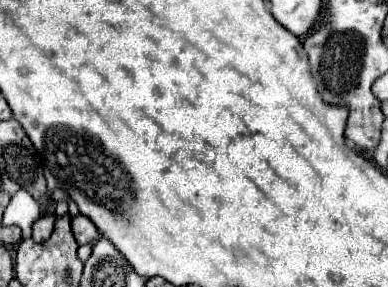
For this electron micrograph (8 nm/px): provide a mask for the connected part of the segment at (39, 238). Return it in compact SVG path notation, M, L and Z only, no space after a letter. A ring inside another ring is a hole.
M53 215L39 217L33 223L33 241L37 241L37 243L47 241L51 237L51 233L53 233L53 223L55 223L55 217Z

